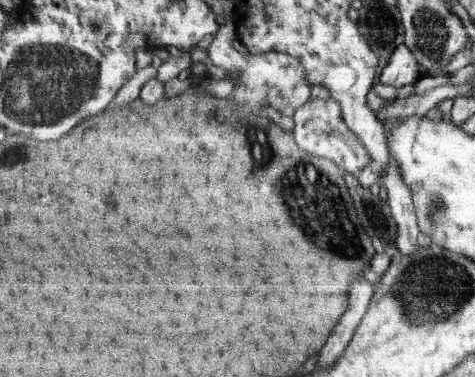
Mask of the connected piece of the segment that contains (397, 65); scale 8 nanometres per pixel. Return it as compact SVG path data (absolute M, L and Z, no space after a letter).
M402 45L395 50L389 64L382 69L379 82L401 88L417 83L426 73L426 68L417 60L413 51Z

